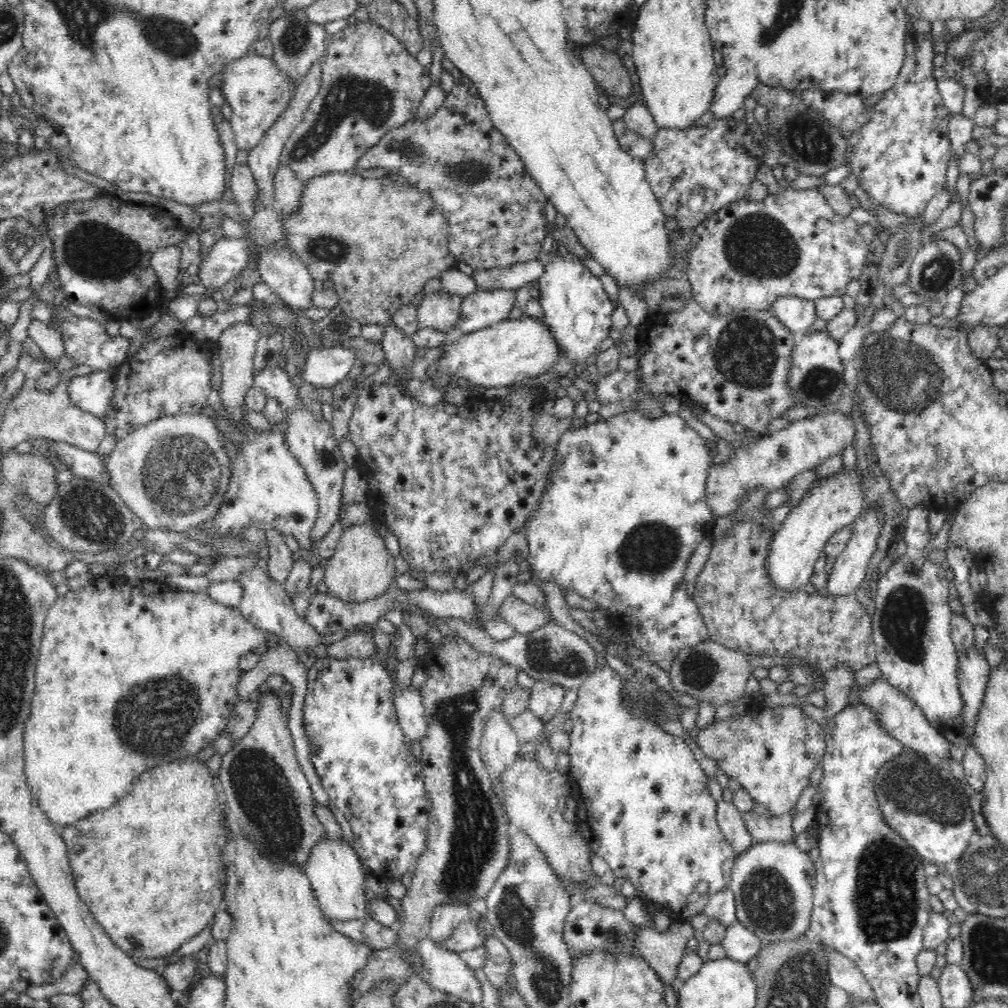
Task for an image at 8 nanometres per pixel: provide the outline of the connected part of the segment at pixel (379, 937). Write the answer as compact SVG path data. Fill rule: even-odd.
M371 916L353 921L341 921L328 918L329 923L340 933L356 942L370 945L375 950L384 950L396 946L400 937L395 927L386 927Z

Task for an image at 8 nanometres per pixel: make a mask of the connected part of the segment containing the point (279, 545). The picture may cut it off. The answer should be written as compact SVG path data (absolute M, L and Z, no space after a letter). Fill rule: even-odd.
M271 528L266 532L268 544L266 550L269 552L269 560L265 566L268 577L285 586L286 578L292 570L295 561L293 552L286 545L285 536L280 531Z

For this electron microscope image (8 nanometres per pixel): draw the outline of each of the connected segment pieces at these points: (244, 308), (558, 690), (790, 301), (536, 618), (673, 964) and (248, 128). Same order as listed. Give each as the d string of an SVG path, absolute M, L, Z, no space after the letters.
M238 305L227 311L218 310L210 316L196 314L192 318L190 330L193 337L201 341L216 341L228 326L236 322L247 322L250 312L252 312L250 305Z
M536 682L531 688L531 698L527 708L545 723L558 711L564 702L565 689L552 682Z
M780 296L770 310L774 316L793 334L800 336L810 331L810 326L818 320L816 303L814 301L798 298L797 296Z
M514 595L502 603L501 620L512 626L518 634L535 632L549 622L542 609L535 608Z
M682 920L681 922L672 922L667 930L660 932L654 925L651 927L636 927L635 928L635 945L638 952L649 962L649 965L654 969L658 976L666 984L672 985L672 990L676 993L678 988L682 986L683 981L678 980L678 969L680 962L686 954L686 944L688 939L694 938L695 928L691 922Z
M252 53L244 55L230 62L222 70L222 85L220 89L226 102L232 107L230 123L234 131L239 150L248 154L259 146L266 132L280 119L280 116L289 108L296 86L289 80L272 57L265 57Z

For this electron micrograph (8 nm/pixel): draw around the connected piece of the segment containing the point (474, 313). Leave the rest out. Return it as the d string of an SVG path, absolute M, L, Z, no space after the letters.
M507 288L479 289L465 296L456 333L470 334L505 321L515 306L514 291Z

